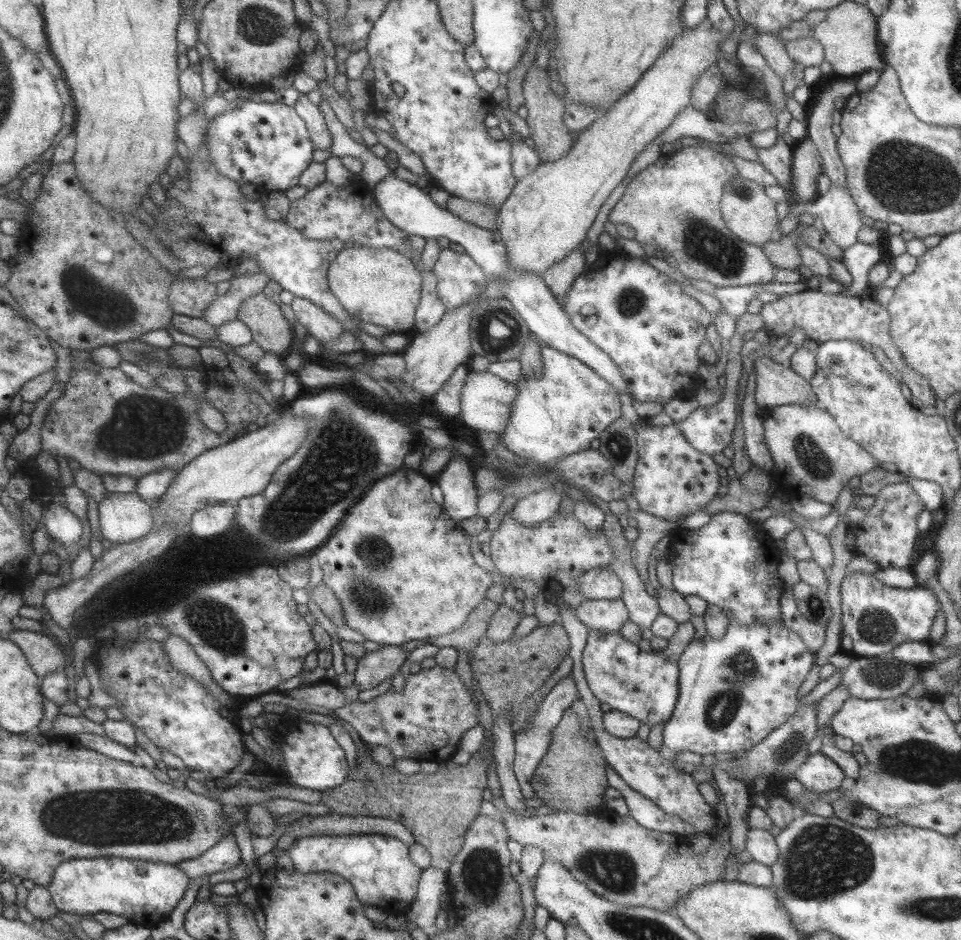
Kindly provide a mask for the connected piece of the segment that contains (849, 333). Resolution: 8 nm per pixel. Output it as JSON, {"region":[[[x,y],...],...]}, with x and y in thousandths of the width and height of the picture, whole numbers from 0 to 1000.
{"region":[[[836,307],[827,313],[810,315],[803,320],[795,321],[790,329],[790,336],[794,341],[794,351],[800,351],[799,357],[821,359],[823,350],[830,347],[837,353],[838,360],[848,362],[851,365],[860,362],[894,362],[904,368],[914,368],[931,394],[938,398],[937,406],[945,411],[950,423],[960,430],[960,433],[973,430],[973,420],[967,407],[956,398],[948,396],[942,389],[941,381],[937,372],[929,364],[926,351],[926,334],[921,327],[912,322],[906,317],[898,315],[878,315],[874,312],[856,312],[852,307]]]}

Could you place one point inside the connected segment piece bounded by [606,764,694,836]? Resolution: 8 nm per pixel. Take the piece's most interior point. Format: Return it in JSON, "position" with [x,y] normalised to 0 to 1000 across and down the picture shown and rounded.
{"position":[672,865]}

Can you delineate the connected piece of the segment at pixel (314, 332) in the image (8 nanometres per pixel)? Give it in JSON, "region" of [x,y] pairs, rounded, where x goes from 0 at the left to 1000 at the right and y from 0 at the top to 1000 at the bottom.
{"region":[[[306,316],[301,324],[308,340],[333,367],[339,368],[343,362],[352,360],[358,351],[350,338],[319,318]]]}

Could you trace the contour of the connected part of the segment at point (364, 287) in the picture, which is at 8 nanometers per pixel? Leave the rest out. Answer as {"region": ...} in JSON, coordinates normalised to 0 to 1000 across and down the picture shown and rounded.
{"region":[[[359,261],[341,283],[341,306],[361,334],[410,353],[431,347],[438,305],[439,298],[431,281],[406,264]]]}

